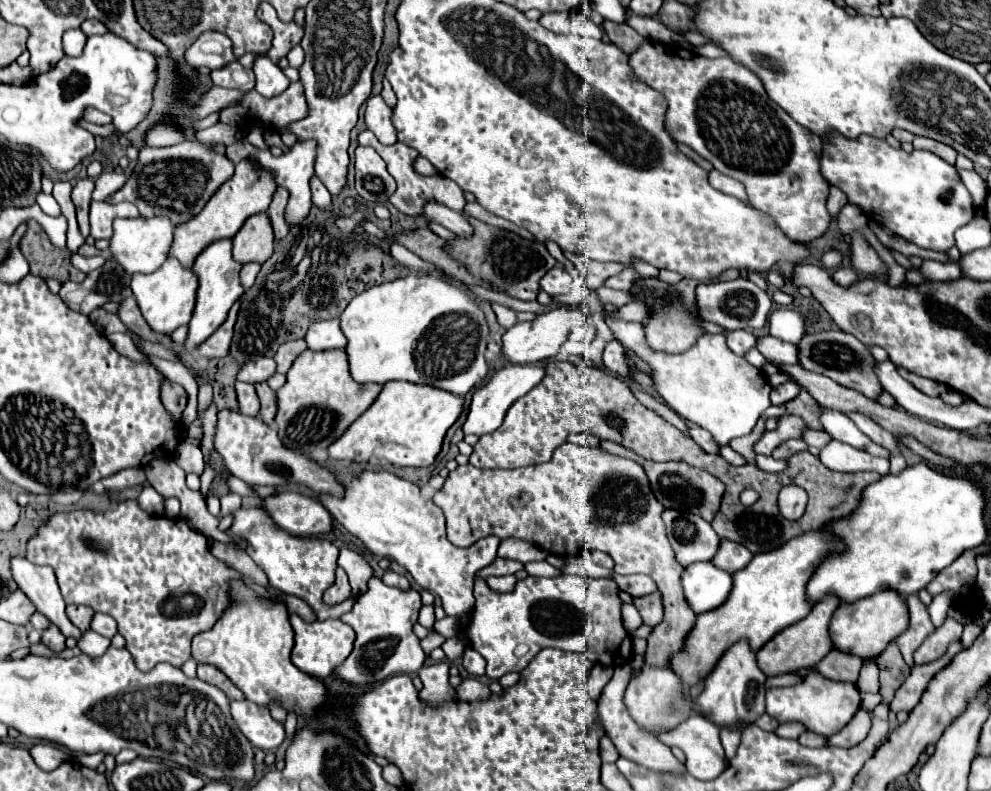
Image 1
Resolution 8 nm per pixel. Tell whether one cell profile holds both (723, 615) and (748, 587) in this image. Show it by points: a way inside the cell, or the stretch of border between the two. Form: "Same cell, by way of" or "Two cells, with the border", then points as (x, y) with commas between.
Same cell, by way of (738, 602)

